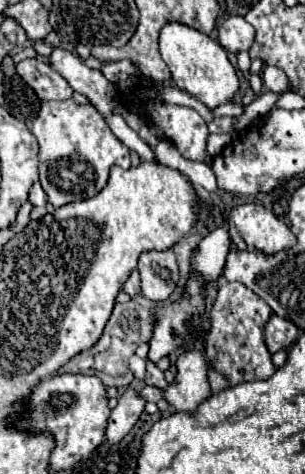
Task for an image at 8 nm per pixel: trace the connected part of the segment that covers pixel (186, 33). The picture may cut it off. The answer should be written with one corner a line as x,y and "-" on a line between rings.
169,21
161,29
161,35
159,35
159,53
161,53
163,61
167,63
175,85
179,89
187,91
189,95
197,97
209,109
227,103
229,99
233,99
233,95
239,89
237,73
235,73
233,65
229,63
225,49
217,41
213,41
209,35
205,35
189,25

